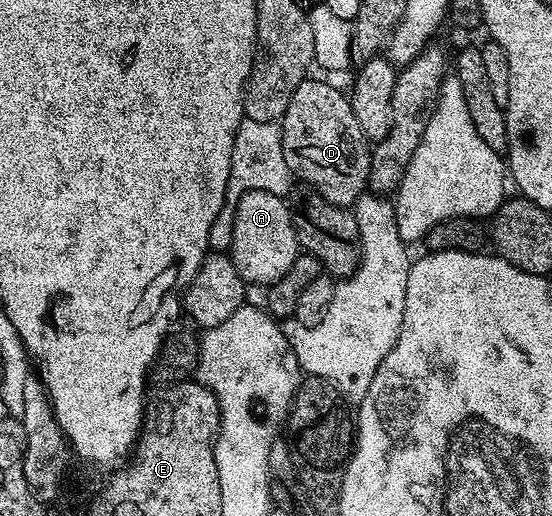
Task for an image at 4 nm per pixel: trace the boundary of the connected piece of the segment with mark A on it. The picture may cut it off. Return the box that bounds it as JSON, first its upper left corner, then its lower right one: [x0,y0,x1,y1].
[232,191,300,287]

